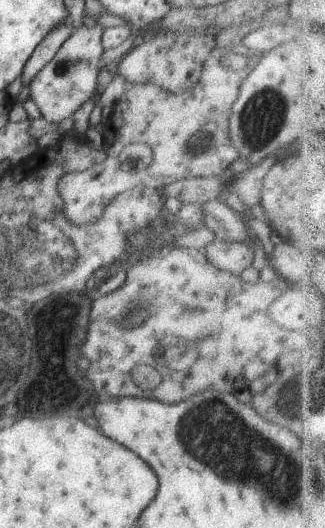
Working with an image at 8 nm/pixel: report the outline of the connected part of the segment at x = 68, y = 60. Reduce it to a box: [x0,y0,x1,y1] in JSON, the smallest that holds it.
[30,23,104,124]

